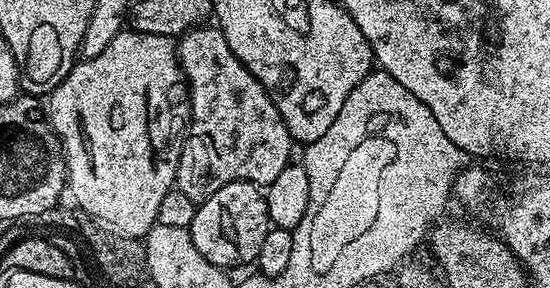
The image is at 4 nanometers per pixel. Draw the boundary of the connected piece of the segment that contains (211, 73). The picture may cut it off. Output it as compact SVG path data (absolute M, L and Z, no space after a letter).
M202 24L196 30L188 30L180 35L176 48L177 61L189 84L189 120L177 165L176 189L200 204L228 182L253 182L262 188L270 186L291 162L289 153L295 149L295 143L287 132L287 124L283 124L283 116L279 116L271 96L265 91L265 85L237 59L235 52L231 52L231 44L227 44L216 25Z

